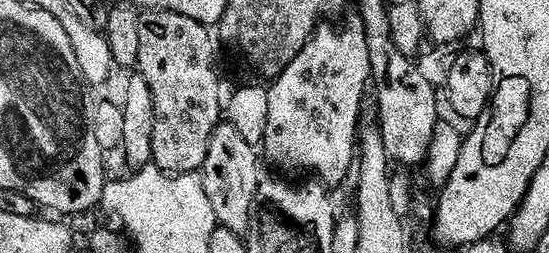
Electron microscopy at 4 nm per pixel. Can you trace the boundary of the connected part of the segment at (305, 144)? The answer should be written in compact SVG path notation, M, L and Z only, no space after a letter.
M352 18L348 22L347 28L327 28L328 26L320 26L309 38L309 42L301 50L301 54L297 54L297 58L293 58L293 62L289 62L289 66L285 66L285 70L280 76L274 77L273 83L267 88L269 94L269 126L265 126L265 138L263 139L262 151L267 152L267 156L279 168L284 168L287 172L312 172L312 177L318 178L324 185L339 184L347 175L352 175L353 169L357 164L357 141L361 136L361 127L359 128L359 115L363 112L363 95L368 95L369 85L372 83L371 67L369 66L369 46L365 38L365 30L363 22L358 18Z

